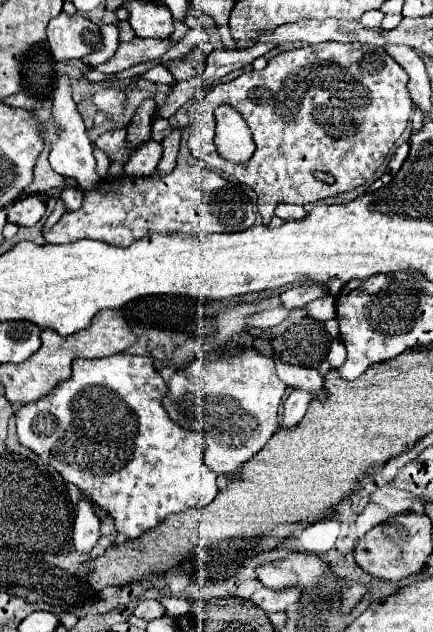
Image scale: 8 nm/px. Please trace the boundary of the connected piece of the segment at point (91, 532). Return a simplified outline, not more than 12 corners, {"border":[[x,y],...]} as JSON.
{"border":[[89,498],[77,506],[73,546],[91,552],[101,538]]}

